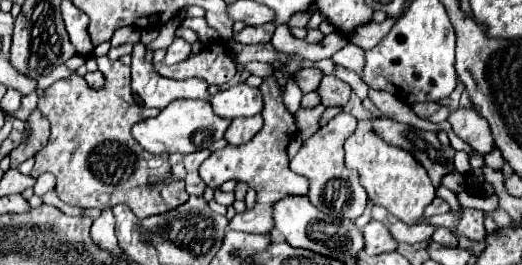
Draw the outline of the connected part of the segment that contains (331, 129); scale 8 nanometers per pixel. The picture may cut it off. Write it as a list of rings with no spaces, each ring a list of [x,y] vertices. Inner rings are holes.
[[[339,113],[327,125],[323,125],[313,137],[309,137],[299,153],[291,159],[291,169],[309,179],[309,201],[317,205],[327,215],[337,215],[341,219],[355,221],[365,205],[367,205],[367,191],[359,185],[357,171],[351,171],[343,163],[343,145],[357,129],[357,119],[351,113]]]

